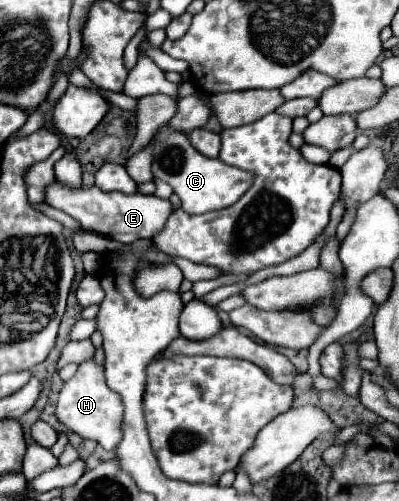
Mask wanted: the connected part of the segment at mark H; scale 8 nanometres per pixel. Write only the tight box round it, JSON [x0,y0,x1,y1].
[55,360,123,450]

